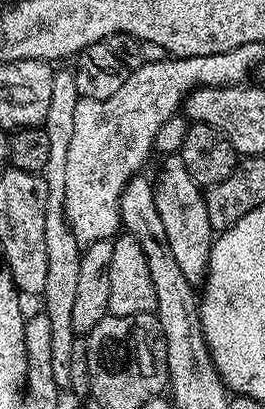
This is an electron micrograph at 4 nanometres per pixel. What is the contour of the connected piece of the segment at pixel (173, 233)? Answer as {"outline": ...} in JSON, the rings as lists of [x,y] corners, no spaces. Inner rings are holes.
{"outline":[[[181,154],[165,156],[161,162],[162,172],[158,179],[153,180],[156,209],[160,212],[160,221],[164,221],[164,233],[168,233],[168,245],[172,245],[172,253],[180,270],[190,283],[198,285],[206,278],[212,246],[204,191],[188,177],[188,169],[184,169]]]}

